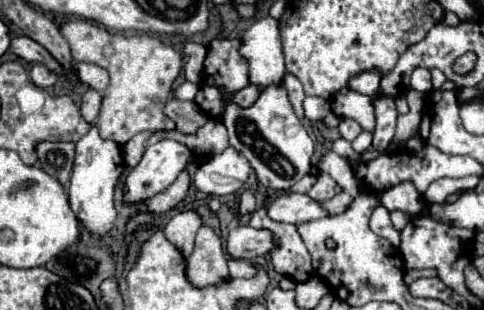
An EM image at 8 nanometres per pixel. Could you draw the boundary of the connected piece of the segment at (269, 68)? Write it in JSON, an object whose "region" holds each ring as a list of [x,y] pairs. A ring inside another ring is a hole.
{"region":[[[271,16],[257,20],[245,34],[241,42],[241,54],[249,60],[251,86],[235,94],[239,106],[251,106],[259,86],[269,86],[271,82],[281,82],[285,74],[279,22]]]}

